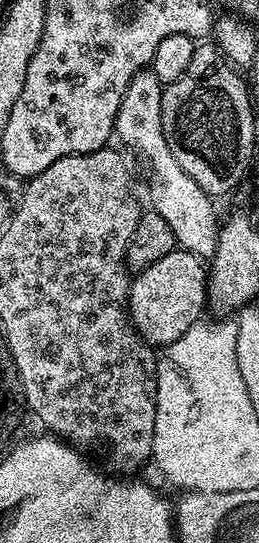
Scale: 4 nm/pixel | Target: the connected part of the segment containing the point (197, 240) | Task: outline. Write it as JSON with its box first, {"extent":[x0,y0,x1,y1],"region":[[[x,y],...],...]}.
{"extent":[115,71,220,259],"region":[[[143,71],[134,76],[120,103],[115,125],[116,137],[128,148],[138,149],[139,155],[146,160],[146,165],[154,176],[153,212],[160,214],[172,227],[172,235],[176,235],[178,240],[177,248],[196,253],[203,259],[210,259],[218,247],[220,232],[220,217],[218,221],[218,213],[214,210],[216,201],[202,190],[200,183],[196,183],[196,179],[192,179],[188,171],[184,171],[184,167],[180,167],[180,163],[176,163],[176,155],[172,155],[168,147],[162,126],[163,88],[162,81],[156,79],[153,71]]]}

